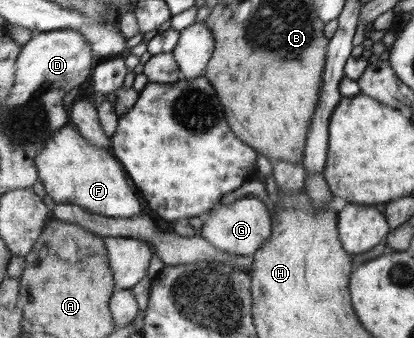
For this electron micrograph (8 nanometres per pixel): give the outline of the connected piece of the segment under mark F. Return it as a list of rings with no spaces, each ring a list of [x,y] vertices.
[[[63,126],[44,143],[43,150],[36,156],[35,166],[38,169],[40,182],[43,182],[46,194],[55,204],[72,204],[85,208],[92,214],[108,218],[136,218],[142,216],[142,204],[138,190],[132,186],[130,178],[124,174],[123,163],[118,162],[108,149],[94,146],[74,126]]]

